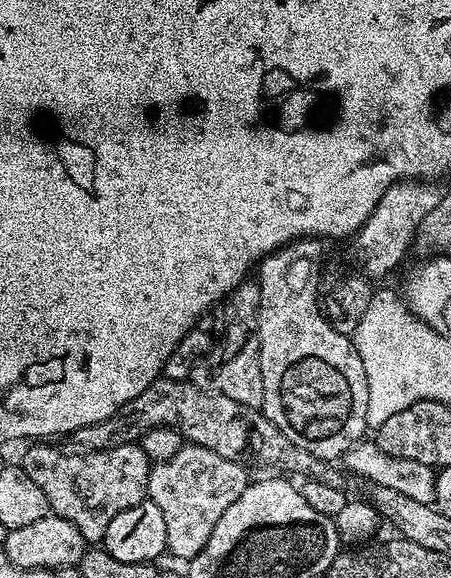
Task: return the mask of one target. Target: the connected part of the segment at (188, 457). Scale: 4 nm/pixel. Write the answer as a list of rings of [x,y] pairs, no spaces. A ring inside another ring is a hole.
[[[184,445],[164,463],[152,466],[147,493],[150,502],[161,509],[161,517],[165,517],[165,537],[170,554],[189,561],[205,549],[205,541],[209,541],[213,525],[221,521],[221,513],[245,493],[249,476],[243,466],[242,462],[213,453],[213,449],[194,445]]]

